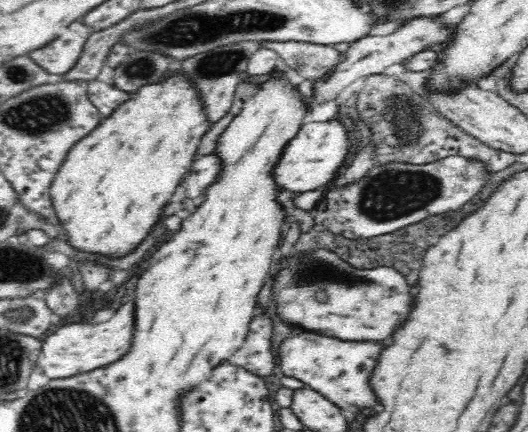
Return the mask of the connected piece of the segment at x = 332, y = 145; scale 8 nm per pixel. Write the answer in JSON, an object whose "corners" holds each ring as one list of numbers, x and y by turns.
{"corners":[[341,116,328,122,305,123,295,139,283,151,280,165,275,169,275,180,283,190,292,193,313,191,327,185,331,179,336,179,351,149,351,137,358,135,347,131,341,122]]}

